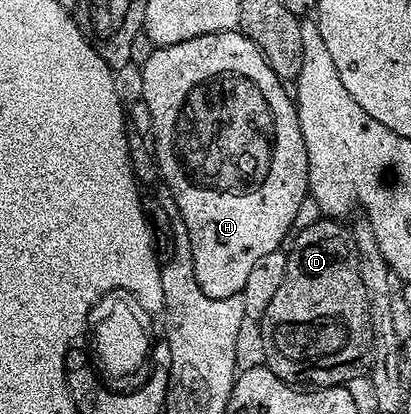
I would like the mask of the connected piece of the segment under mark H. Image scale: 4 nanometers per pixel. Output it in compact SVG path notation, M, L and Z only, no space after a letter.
M240 30L235 31L220 31L219 33L207 33L203 37L191 37L191 41L179 41L175 45L167 45L166 47L154 46L151 57L147 57L145 63L140 64L139 71L141 71L141 91L139 91L140 98L144 99L147 109L151 109L151 121L153 122L153 134L151 136L151 147L155 152L157 161L157 170L160 178L167 186L168 194L175 197L175 205L179 205L179 213L183 217L183 221L187 225L187 233L191 241L191 257L193 258L193 272L195 273L195 281L199 281L199 289L203 289L203 293L207 293L207 297L215 297L222 299L223 297L231 297L232 295L240 295L243 285L247 285L247 277L251 274L251 268L255 266L255 261L259 261L259 257L264 257L266 253L272 251L282 250L285 238L290 238L291 232L294 230L293 222L297 219L297 214L301 211L301 206L304 205L305 199L307 203L307 196L309 195L309 158L307 157L307 145L303 141L303 133L299 125L299 117L297 116L297 104L294 96L285 92L286 84L281 78L274 73L271 65L267 65L267 61L263 57L261 50L252 43L246 35L242 35Z

